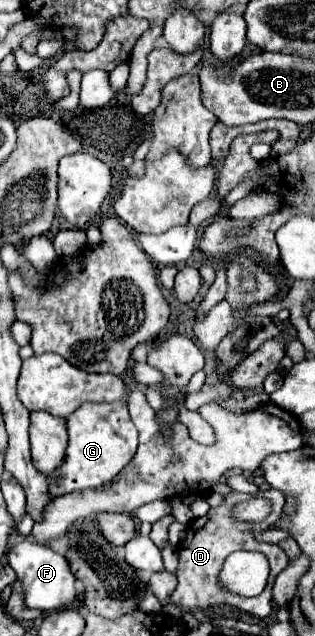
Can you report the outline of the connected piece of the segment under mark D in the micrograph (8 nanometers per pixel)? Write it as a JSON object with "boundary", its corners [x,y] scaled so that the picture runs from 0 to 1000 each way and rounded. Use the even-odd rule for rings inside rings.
{"boundary":[[[857,769],[844,772],[844,781],[863,788],[863,810],[819,822],[819,825],[781,825],[781,822],[737,822],[730,819],[730,800],[743,791],[756,788],[775,788],[787,785],[787,778],[775,775],[756,775],[756,772],[737,772],[724,778],[711,778],[711,788],[705,794],[692,797],[673,797],[660,803],[660,810],[648,813],[648,825],[610,838],[603,844],[590,844],[571,857],[571,882],[565,882],[565,898],[559,898],[559,907],[565,907],[565,923],[559,929],[546,932],[546,951],[571,951],[571,964],[578,967],[610,967],[622,958],[635,961],[660,961],[660,954],[679,954],[679,951],[705,951],[705,948],[730,948],[737,954],[756,954],[794,967],[813,967],[825,973],[851,970],[857,961],[863,961],[863,923],[870,923],[870,914],[883,907],[883,901],[895,895],[908,895],[914,888],[914,873],[870,854],[813,854],[806,841],[825,838],[825,835],[844,835],[857,832],[863,825],[876,825],[876,819],[889,816],[895,810],[895,794],[902,794],[902,775],[889,775],[883,769]],[[737,866],[819,866],[832,873],[844,873],[851,885],[857,885],[857,907],[851,907],[851,920],[844,926],[832,929],[832,936],[819,939],[743,939],[743,936],[724,936],[698,926],[686,907],[711,888],[711,879],[737,869]]]}

